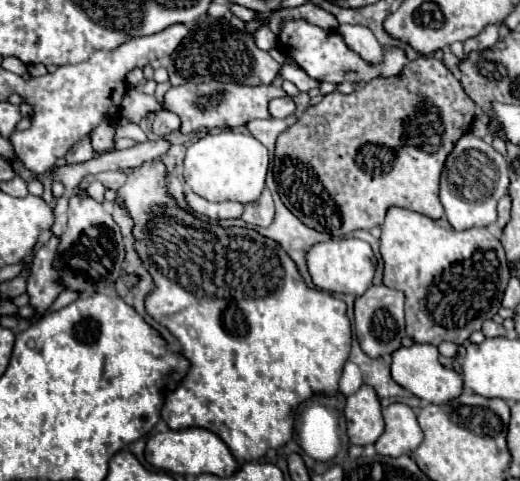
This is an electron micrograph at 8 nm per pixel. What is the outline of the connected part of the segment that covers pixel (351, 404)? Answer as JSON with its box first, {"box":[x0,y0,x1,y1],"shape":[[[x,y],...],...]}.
{"box":[345,386,383,446],"shape":[[[361,386],[355,394],[347,396],[345,406],[347,434],[351,444],[367,446],[383,434],[383,414],[377,392],[371,386]]]}

